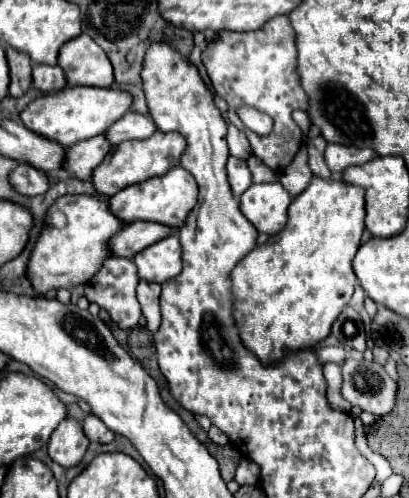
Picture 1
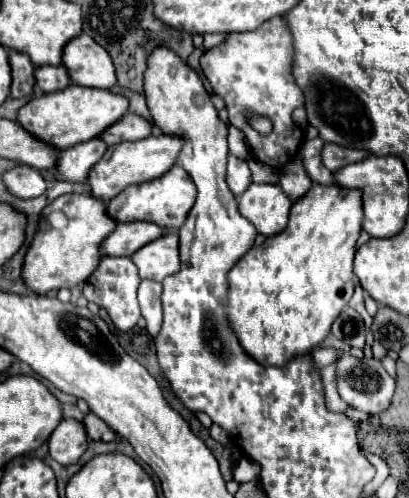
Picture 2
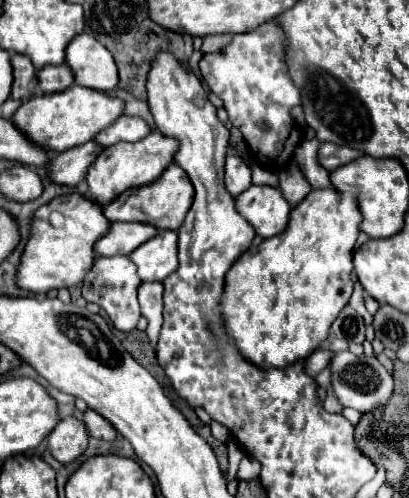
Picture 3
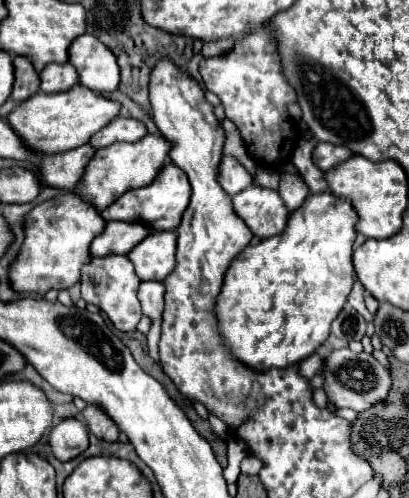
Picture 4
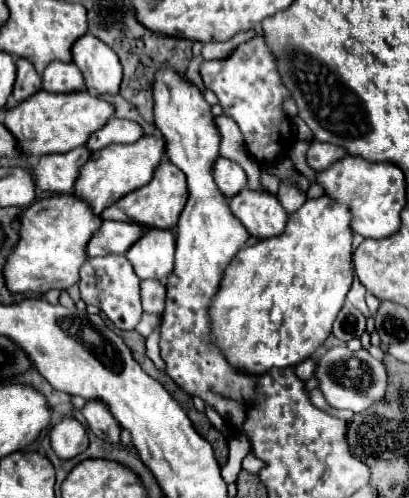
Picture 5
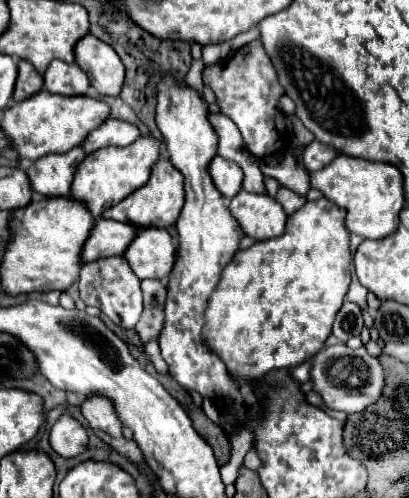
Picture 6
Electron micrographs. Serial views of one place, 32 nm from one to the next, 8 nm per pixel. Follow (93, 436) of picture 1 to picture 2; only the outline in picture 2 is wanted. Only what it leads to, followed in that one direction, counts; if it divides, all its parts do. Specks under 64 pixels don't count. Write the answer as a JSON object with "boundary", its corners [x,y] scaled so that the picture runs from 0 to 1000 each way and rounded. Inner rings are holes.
{"boundary":[[[215,827],[205,835],[205,855],[210,855],[210,867],[225,884],[254,884],[254,888],[269,888],[284,880],[284,867],[274,867],[230,827]]]}

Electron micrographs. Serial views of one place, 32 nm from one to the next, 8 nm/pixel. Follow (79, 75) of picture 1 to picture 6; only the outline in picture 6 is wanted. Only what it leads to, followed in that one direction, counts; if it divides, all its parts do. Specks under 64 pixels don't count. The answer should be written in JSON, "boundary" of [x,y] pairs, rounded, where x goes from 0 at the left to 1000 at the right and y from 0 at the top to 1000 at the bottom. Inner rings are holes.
{"boundary":[[[215,68],[186,88],[186,129],[215,149],[225,177],[254,193],[289,193],[303,169],[303,129],[279,96]]]}

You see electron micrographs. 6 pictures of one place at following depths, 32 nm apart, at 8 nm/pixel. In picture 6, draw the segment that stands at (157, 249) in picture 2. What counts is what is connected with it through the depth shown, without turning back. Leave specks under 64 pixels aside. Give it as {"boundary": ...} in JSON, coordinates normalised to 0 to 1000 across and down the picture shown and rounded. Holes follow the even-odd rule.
{"boundary":[[[347,458],[313,490],[303,518],[313,522],[323,546],[352,558],[401,562],[425,534],[425,486],[416,466],[396,458]]]}

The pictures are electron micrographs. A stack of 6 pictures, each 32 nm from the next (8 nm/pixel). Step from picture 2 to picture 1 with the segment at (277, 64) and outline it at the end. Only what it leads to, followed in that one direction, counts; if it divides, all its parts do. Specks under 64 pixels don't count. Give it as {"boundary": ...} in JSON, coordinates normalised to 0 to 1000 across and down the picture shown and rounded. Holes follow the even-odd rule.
{"boundary":[[[675,32],[621,64],[538,64],[528,84],[509,88],[494,104],[494,129],[523,185],[557,205],[557,241],[606,273],[616,309],[670,345],[689,345],[738,289],[738,265],[714,241],[714,225],[724,217],[753,221],[753,193],[733,177],[724,149],[724,80],[704,32]],[[587,213],[616,213],[655,229],[670,241],[665,265],[655,273],[631,273],[597,257],[577,229]]]}

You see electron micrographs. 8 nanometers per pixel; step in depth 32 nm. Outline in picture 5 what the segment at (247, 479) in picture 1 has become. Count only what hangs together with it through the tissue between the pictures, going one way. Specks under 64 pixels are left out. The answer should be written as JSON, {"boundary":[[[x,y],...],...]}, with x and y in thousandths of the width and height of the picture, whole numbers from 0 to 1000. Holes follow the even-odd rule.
{"boundary":[[[616,906],[609,908],[592,926],[592,942],[606,944],[621,952],[631,950],[641,936],[643,928],[628,920]]]}

